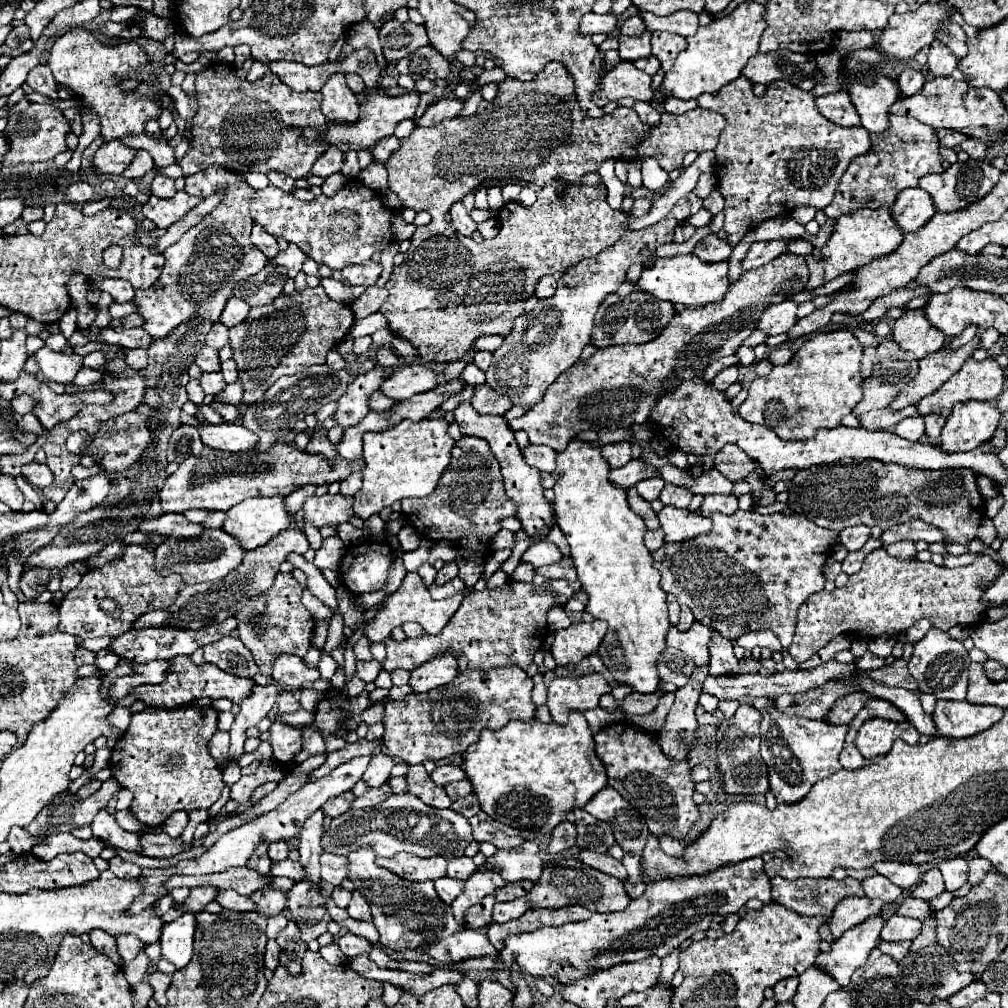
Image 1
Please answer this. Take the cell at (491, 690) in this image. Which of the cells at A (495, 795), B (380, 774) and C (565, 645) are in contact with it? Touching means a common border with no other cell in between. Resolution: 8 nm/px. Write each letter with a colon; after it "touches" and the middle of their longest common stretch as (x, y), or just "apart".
A: touches (496, 729)
B: touches (390, 756)
C: apart

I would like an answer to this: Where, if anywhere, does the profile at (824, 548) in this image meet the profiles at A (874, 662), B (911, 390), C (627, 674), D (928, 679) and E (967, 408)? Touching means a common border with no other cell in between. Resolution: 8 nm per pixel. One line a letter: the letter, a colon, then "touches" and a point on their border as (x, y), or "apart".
A: apart
B: apart
C: touches (659, 573)
D: apart
E: apart

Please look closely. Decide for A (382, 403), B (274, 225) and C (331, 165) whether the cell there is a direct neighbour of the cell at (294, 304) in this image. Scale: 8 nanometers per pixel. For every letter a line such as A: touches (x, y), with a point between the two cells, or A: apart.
A: apart
B: apart
C: apart

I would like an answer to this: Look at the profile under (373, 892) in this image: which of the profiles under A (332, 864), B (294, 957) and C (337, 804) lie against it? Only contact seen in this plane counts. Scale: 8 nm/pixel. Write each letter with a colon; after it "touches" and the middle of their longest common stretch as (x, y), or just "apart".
A: touches (347, 867)
B: apart
C: apart

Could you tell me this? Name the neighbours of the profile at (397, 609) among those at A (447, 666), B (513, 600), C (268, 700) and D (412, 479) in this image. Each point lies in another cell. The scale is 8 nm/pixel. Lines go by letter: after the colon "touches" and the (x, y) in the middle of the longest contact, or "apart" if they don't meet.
A: apart
B: touches (449, 618)
C: apart
D: apart

